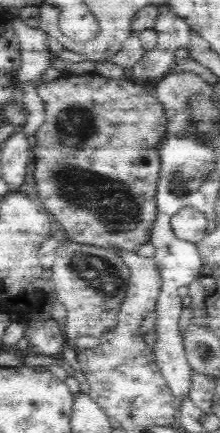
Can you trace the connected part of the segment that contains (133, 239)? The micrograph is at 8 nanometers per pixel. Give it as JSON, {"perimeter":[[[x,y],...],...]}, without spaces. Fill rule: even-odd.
{"perimeter":[[[83,73],[83,75],[67,75],[49,83],[39,83],[37,87],[39,97],[45,105],[45,121],[35,127],[33,135],[37,139],[35,147],[35,189],[39,201],[43,201],[43,207],[47,207],[47,213],[51,217],[55,215],[55,221],[59,221],[61,229],[65,229],[65,237],[69,237],[73,243],[79,245],[93,245],[93,247],[103,247],[103,249],[115,249],[117,253],[135,253],[141,245],[151,241],[151,229],[157,219],[157,185],[161,179],[161,159],[157,155],[157,145],[165,137],[167,131],[167,115],[163,105],[155,99],[153,91],[141,85],[135,85],[127,79],[107,79],[101,75],[93,73]]]}

